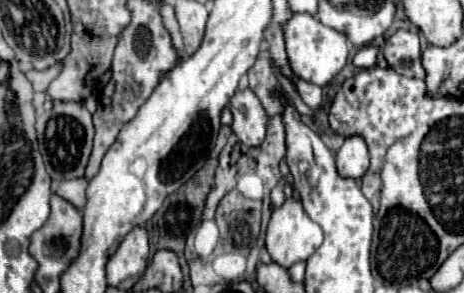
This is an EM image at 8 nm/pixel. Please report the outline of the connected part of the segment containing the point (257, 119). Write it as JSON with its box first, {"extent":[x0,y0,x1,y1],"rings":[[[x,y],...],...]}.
{"extent":[229,89,269,147],"rings":[[[251,89],[237,91],[229,103],[229,109],[233,113],[231,129],[239,141],[247,147],[259,147],[265,139],[269,117],[255,93]]]}

